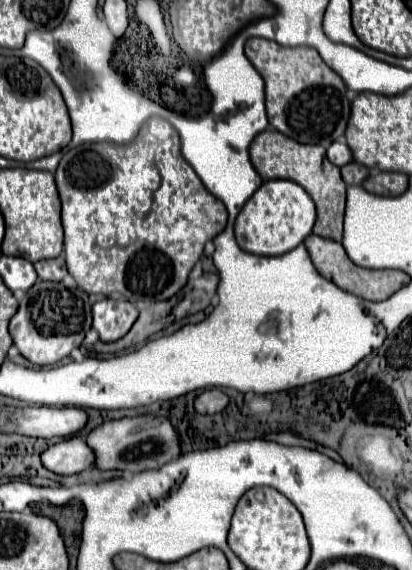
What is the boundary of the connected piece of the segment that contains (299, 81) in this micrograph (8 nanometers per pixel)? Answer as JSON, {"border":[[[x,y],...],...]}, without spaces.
{"border":[[[252,37],[246,41],[246,57],[266,83],[268,121],[276,131],[300,143],[318,143],[324,147],[344,137],[350,117],[346,85],[314,49],[290,49],[268,39]]]}

